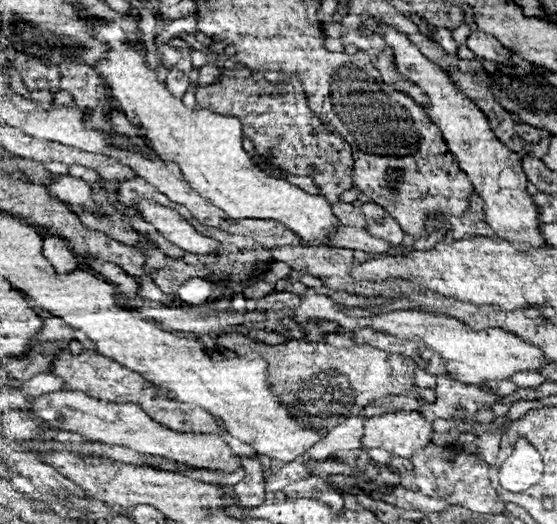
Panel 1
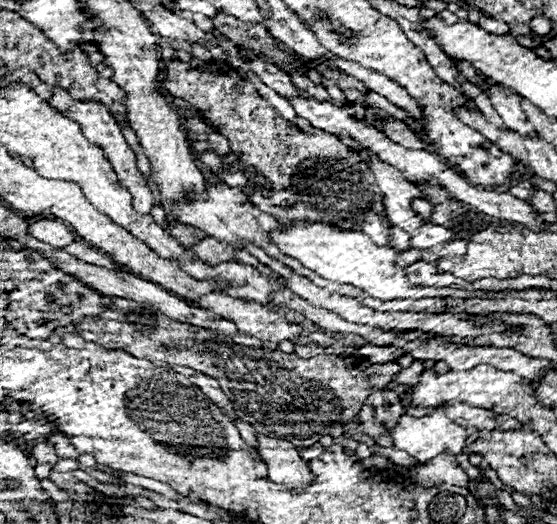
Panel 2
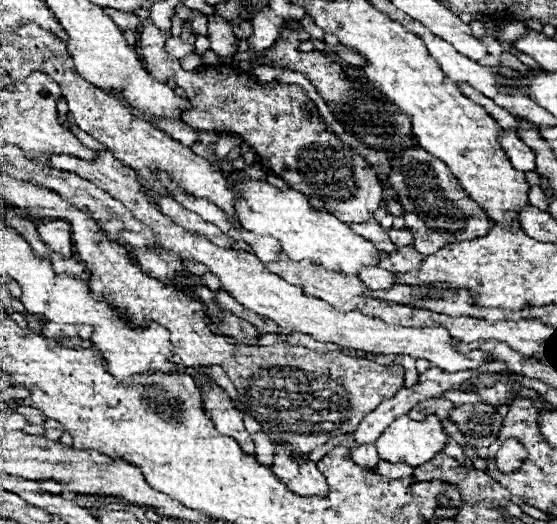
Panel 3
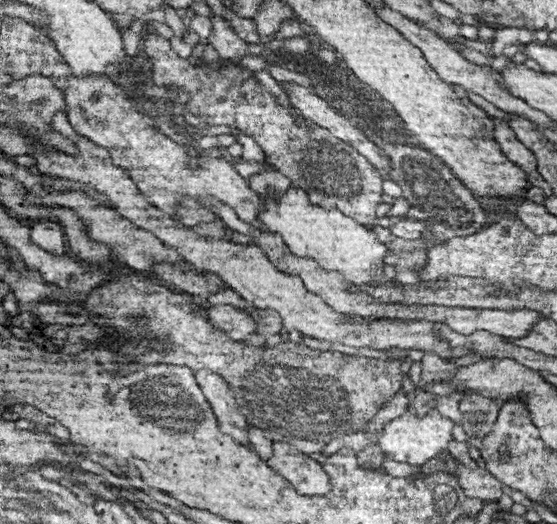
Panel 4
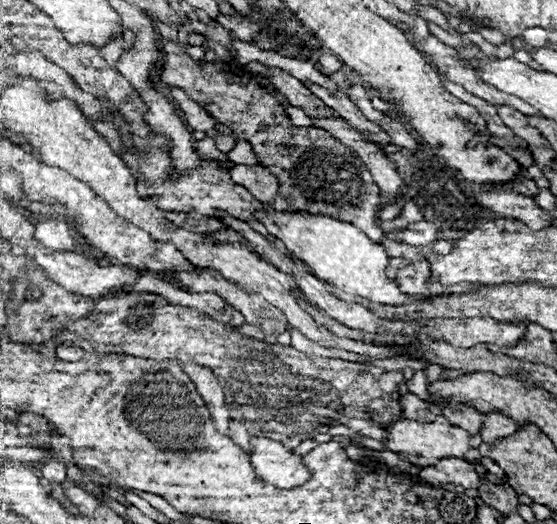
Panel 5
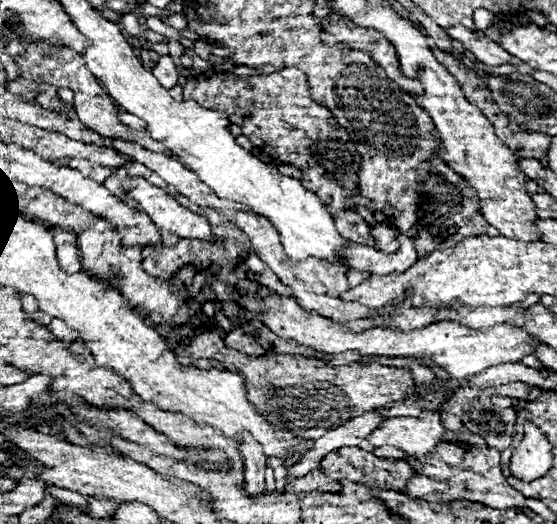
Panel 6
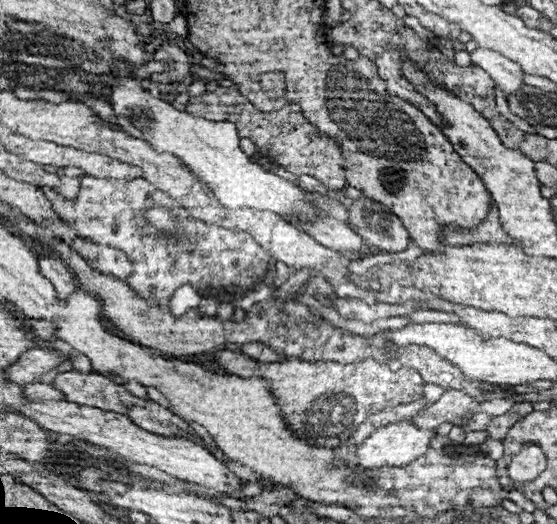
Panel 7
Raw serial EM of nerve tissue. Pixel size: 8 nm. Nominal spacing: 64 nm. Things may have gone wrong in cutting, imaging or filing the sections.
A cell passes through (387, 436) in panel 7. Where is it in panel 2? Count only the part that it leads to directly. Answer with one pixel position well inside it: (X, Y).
(423, 438)

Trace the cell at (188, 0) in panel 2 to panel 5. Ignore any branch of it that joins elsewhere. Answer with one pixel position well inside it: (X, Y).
(206, 2)

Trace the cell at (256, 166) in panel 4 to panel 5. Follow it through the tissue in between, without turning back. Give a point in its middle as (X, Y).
(207, 147)

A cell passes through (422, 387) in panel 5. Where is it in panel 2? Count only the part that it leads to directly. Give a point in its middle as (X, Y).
(411, 376)

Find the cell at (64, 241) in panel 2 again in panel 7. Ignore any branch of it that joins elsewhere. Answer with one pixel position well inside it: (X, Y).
(52, 269)

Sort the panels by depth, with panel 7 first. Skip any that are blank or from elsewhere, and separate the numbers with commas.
7, 1, 6, 3, 4, 5, 2

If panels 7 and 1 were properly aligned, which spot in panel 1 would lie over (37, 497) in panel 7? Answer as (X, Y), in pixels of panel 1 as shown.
(45, 505)

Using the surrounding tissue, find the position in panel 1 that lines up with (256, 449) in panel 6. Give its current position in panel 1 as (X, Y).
(256, 444)

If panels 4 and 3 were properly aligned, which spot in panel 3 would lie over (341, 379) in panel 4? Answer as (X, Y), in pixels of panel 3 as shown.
(340, 378)

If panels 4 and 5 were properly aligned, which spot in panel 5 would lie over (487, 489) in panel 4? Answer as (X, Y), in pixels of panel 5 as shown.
(508, 505)

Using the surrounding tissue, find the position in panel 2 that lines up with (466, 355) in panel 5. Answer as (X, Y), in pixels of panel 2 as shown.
(470, 348)

